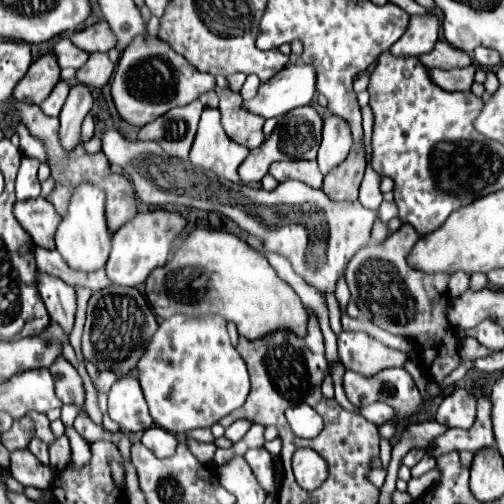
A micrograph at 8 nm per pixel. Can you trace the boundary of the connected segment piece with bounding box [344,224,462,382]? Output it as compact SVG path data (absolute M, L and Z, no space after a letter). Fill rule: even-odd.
M402 224L398 232L388 234L382 244L368 244L350 260L346 268L346 284L352 300L360 308L360 318L366 318L382 330L406 336L420 344L420 360L432 380L442 382L462 362L458 354L458 336L446 316L448 308L448 276L422 274L408 266L406 256L416 244L418 234L410 224Z

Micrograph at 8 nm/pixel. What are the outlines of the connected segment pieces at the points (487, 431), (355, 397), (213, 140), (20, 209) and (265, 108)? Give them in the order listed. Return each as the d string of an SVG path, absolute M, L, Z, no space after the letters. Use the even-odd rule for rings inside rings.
M486 396L476 398L476 422L470 430L446 430L434 438L428 446L428 452L434 458L448 452L478 452L484 446L494 446L492 418L490 418L490 400Z
M390 368L390 370L384 370L372 378L366 378L366 376L360 376L356 372L348 372L344 374L344 390L346 390L346 396L352 404L364 408L376 400L382 400L384 404L388 404L394 412L396 412L396 418L398 420L410 420L414 416L418 416L418 412L422 410L424 406L424 400L422 400L422 394L418 392L412 376L404 370L404 368Z
M204 108L194 144L190 150L190 162L196 164L198 168L212 170L218 176L224 176L226 180L232 180L236 184L262 188L261 182L245 183L236 176L244 156L248 156L248 148L228 140L220 124L220 110Z
M46 198L16 202L14 214L20 226L36 242L36 246L54 250L54 232L62 222L62 216L54 210L54 206Z
M290 64L272 76L268 82L262 82L258 94L242 102L246 112L254 112L262 118L284 116L286 112L310 104L316 92L316 70L310 64Z

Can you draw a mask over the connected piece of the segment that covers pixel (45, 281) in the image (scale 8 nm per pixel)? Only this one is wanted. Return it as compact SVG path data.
M40 272L38 288L52 322L56 322L64 330L64 334L70 336L76 318L76 290L64 280L48 276L44 272Z

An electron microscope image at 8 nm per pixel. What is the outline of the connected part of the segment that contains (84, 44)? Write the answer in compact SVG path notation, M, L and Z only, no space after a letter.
M104 20L96 22L96 24L88 26L88 28L82 28L78 32L72 32L70 40L78 48L82 48L86 52L108 52L116 44L116 40L110 34L110 28L108 28L108 24Z

